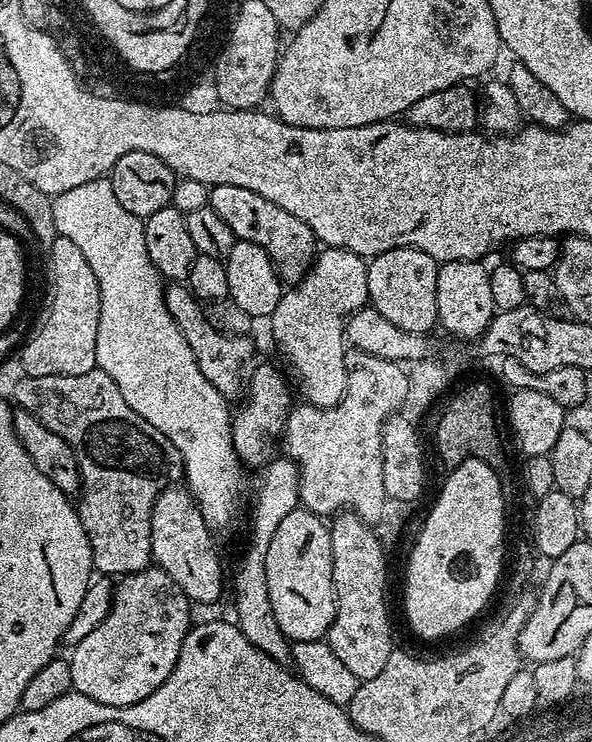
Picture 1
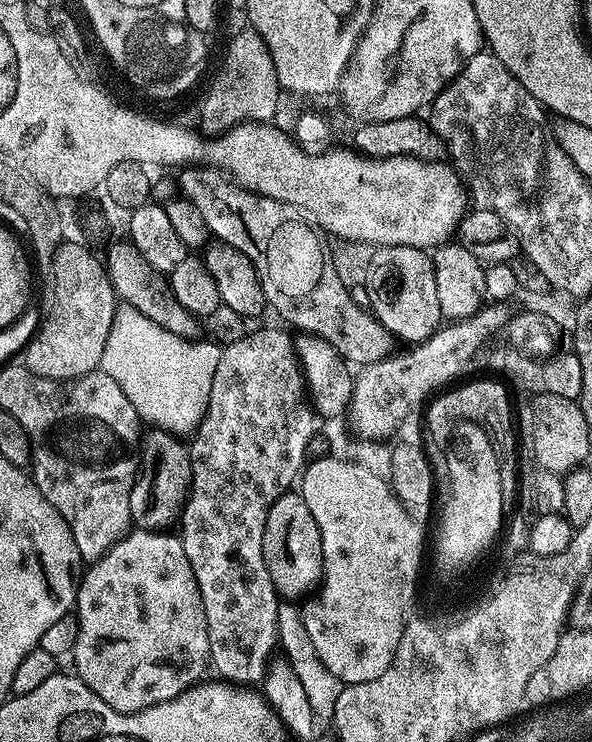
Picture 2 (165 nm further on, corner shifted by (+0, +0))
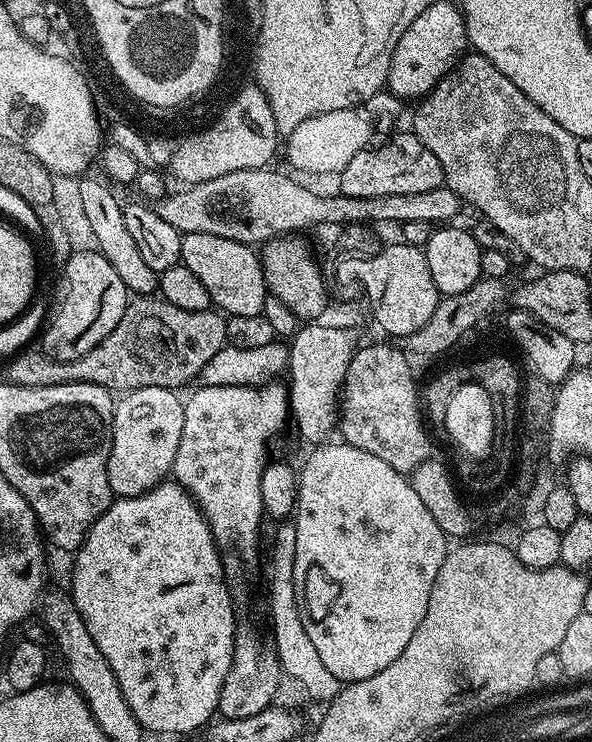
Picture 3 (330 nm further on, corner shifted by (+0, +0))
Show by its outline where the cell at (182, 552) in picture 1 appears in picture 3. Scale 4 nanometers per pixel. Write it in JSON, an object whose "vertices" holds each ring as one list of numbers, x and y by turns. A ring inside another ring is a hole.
{"vertices":[[146,386,123,393,112,409,112,445,106,474,113,497,137,496,169,479,178,442,182,442,184,400,173,389]]}

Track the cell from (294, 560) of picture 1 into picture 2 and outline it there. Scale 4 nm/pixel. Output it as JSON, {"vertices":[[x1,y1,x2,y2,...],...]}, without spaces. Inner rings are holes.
{"vertices":[[299,491,282,493,268,508,266,530,262,534,262,554,266,558,270,578,281,597,304,596,321,583,324,563,320,531]]}

